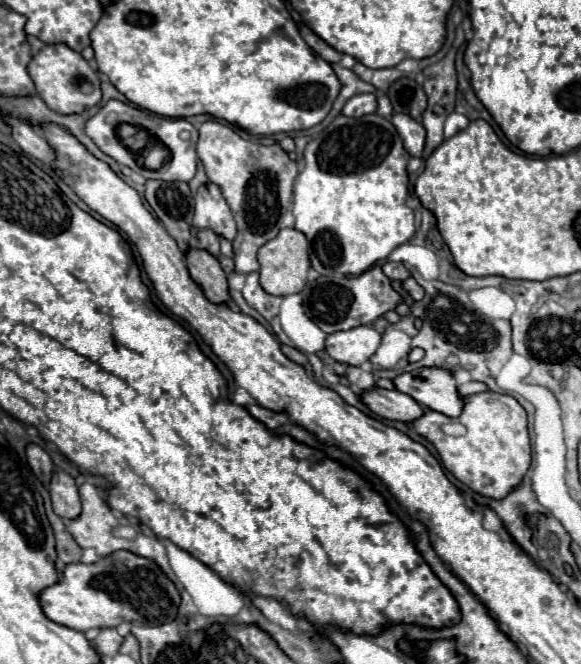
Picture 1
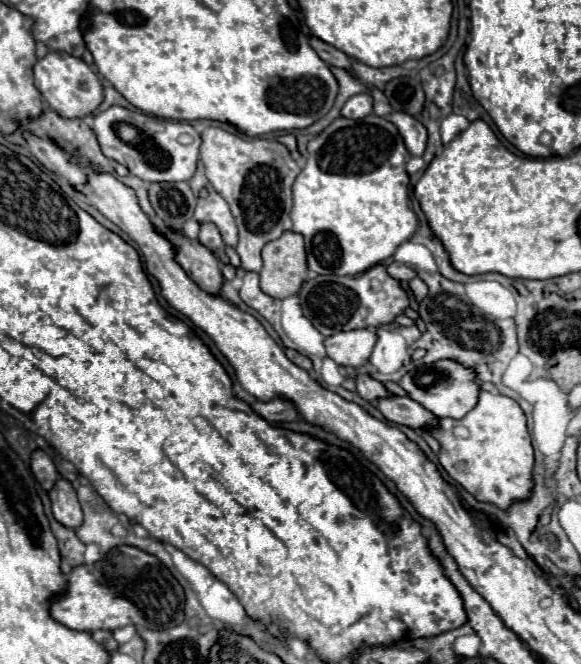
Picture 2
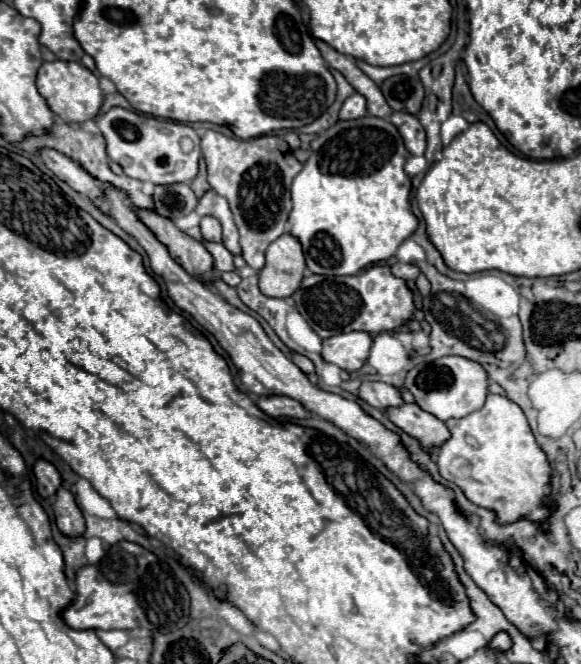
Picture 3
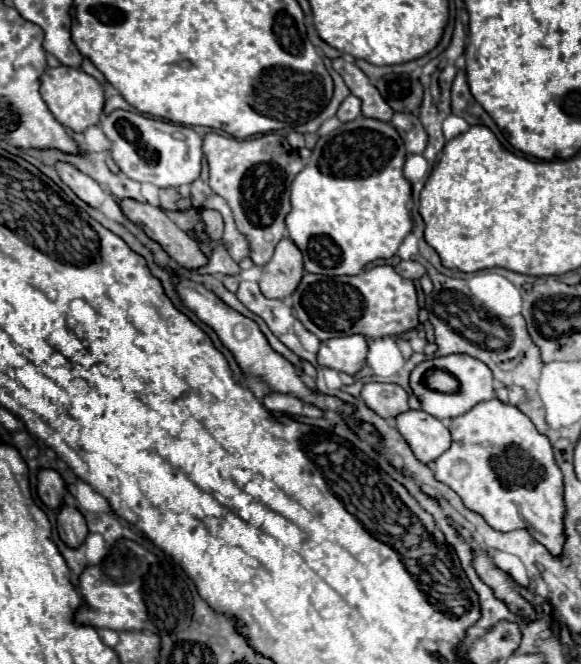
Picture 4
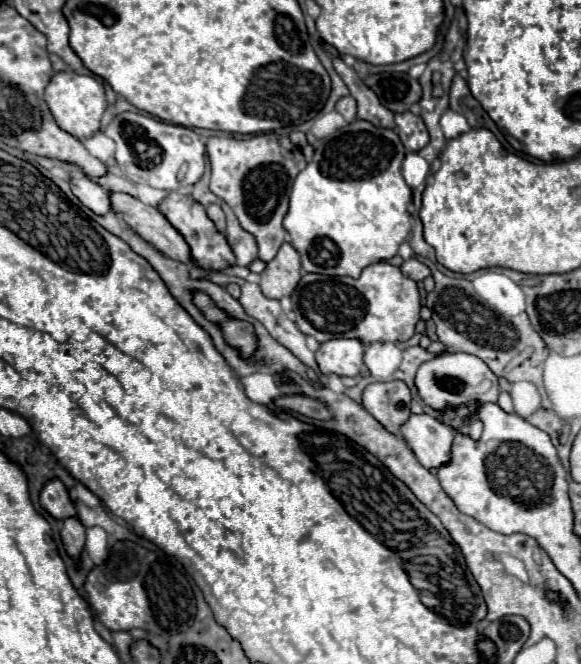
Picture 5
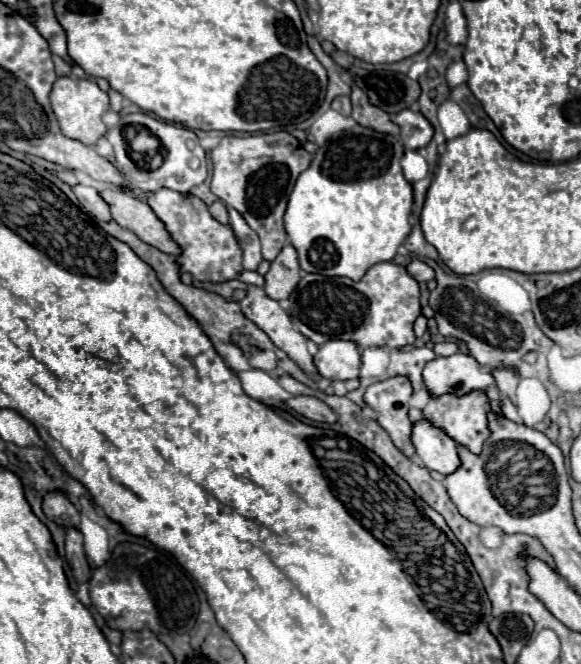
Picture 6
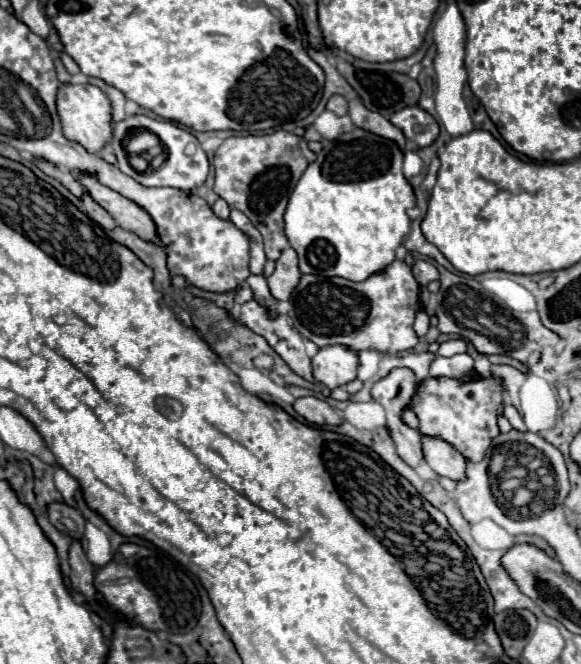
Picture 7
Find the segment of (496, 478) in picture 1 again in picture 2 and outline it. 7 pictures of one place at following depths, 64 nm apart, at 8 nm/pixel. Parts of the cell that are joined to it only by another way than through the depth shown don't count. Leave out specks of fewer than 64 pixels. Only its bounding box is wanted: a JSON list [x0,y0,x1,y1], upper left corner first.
[426,392,534,510]

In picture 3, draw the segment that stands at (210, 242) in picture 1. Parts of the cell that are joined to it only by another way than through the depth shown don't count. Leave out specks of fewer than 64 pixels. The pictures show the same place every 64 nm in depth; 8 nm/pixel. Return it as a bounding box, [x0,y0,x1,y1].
[200,216,222,242]

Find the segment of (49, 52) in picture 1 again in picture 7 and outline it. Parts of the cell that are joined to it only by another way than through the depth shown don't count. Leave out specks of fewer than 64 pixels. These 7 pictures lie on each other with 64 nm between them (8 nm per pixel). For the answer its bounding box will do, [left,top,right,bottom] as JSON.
[56,84,112,154]

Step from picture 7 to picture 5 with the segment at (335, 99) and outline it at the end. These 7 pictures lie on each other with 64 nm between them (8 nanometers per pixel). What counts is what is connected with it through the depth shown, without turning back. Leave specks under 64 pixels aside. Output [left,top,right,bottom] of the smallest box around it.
[336,96,356,122]

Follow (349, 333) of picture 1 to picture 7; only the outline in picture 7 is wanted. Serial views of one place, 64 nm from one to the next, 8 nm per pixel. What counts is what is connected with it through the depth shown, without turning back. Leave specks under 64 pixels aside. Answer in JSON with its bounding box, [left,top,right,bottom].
[312,344,358,388]

